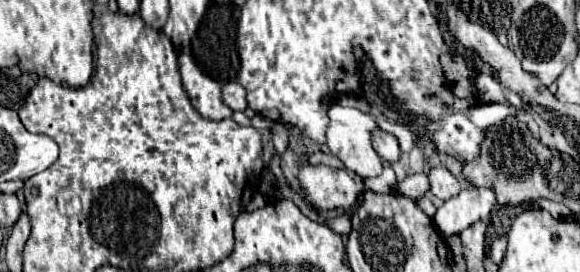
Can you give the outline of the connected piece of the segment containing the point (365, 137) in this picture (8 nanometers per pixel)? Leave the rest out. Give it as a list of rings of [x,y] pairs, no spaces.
[[[332,105],[328,109],[328,117],[330,117],[330,125],[326,131],[326,137],[328,137],[326,143],[328,143],[330,151],[346,165],[346,169],[358,173],[364,179],[380,175],[382,173],[382,159],[372,147],[372,131],[378,129],[376,117],[370,113],[364,113],[360,109],[342,107],[342,105]]]

